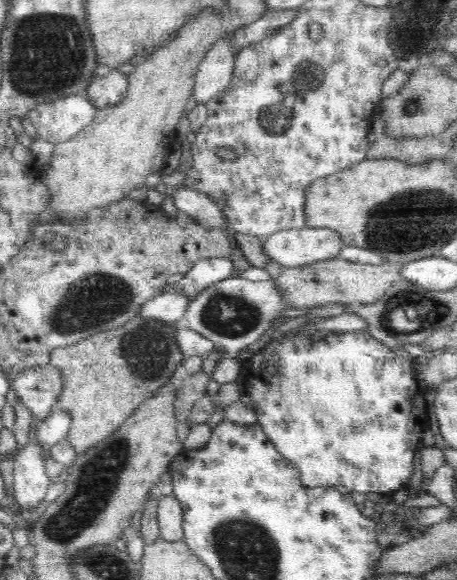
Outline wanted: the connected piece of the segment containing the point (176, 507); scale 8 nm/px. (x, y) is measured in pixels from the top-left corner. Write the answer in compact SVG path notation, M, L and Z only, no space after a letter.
M175 495L159 496L157 522L161 539L175 542L184 538L183 509Z

